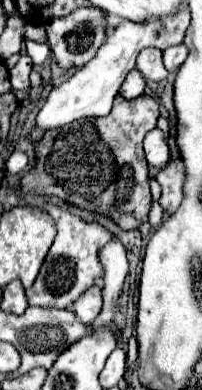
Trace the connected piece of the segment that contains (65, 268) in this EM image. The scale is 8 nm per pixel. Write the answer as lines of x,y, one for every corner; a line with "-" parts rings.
47,205
45,211
55,221
57,235
43,261
43,267
35,283
25,291
25,295
29,305
69,309
75,303
75,299
83,295
83,291
87,291
91,285
95,285
103,277
103,267
99,263
99,249
113,239
113,233
109,233
99,223
85,223
79,217
55,205

